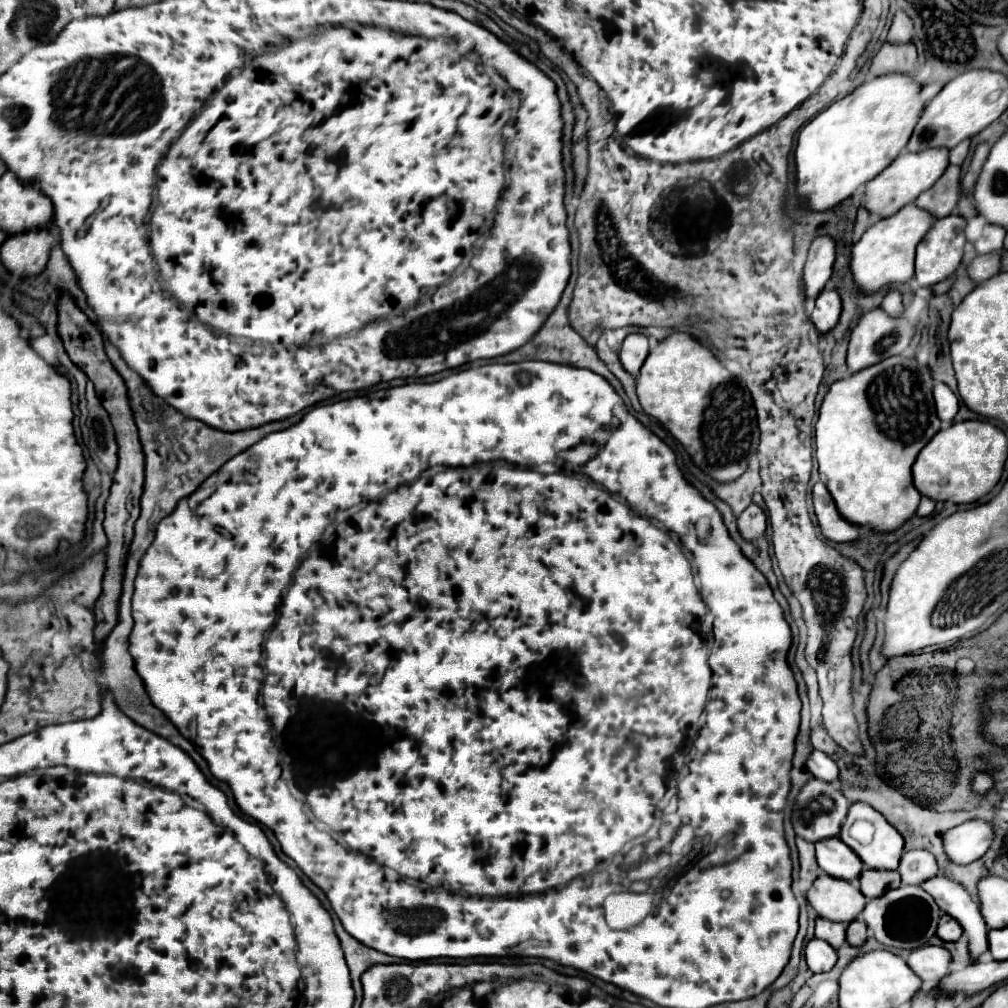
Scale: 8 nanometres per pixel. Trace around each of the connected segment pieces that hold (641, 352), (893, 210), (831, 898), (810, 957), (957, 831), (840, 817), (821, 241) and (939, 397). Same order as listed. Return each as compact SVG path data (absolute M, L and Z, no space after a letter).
M629 334L619 350L619 360L631 376L639 374L647 356L649 356L649 340L643 334Z
M923 150L923 154L901 152L877 178L867 182L865 186L865 208L871 214L879 214L881 218L889 218L899 212L899 208L911 204L921 192L929 190L939 176L949 166L947 150Z
M821 874L813 882L813 886L807 890L807 900L821 918L843 924L853 922L867 902L857 884L831 878L827 874Z
M813 938L805 946L805 958L807 958L807 966L813 972L827 972L837 962L837 950L825 940Z
M969 820L945 834L945 852L953 862L971 864L979 860L991 846L995 830L985 820Z
M811 778L805 782L805 786L801 788L801 792L795 798L791 822L793 822L797 836L807 838L809 842L817 842L819 838L831 838L831 836L839 834L841 824L847 818L847 810L849 810L849 802L833 782Z
M819 236L809 248L809 256L803 268L805 300L815 300L831 278L831 266L835 262L835 242L829 236Z
M935 382L933 384L933 398L935 398L935 408L941 420L953 420L953 416L959 410L959 400L957 396L951 392L951 388L943 382Z

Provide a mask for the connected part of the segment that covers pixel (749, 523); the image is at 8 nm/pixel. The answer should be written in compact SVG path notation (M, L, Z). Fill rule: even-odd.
M751 504L737 518L737 528L745 540L757 540L767 530L767 516L759 506Z

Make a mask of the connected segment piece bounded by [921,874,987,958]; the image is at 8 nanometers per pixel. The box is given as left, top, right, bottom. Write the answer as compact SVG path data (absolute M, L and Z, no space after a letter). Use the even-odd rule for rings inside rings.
M941 874L923 882L921 888L933 896L937 906L945 914L961 922L969 938L971 956L973 958L983 956L987 952L987 924L983 922L983 916L979 914L979 906L975 904L971 894L963 886Z

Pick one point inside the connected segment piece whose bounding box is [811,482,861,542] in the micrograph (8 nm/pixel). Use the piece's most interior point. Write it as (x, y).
(833, 527)

